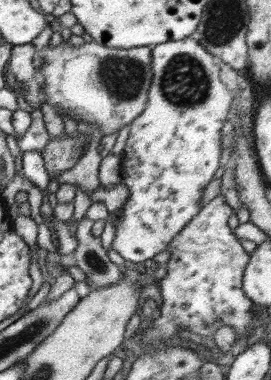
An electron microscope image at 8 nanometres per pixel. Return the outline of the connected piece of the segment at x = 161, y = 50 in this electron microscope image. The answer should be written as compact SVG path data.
M187 36L183 39L159 43L159 45L152 48L151 57L152 82L148 91L148 100L146 101L145 109L131 123L127 145L121 153L123 160L122 166L124 167L121 183L129 189L129 200L127 200L127 203L118 212L120 222L116 227L116 236L111 244L113 251L119 253L119 257L133 263L143 263L154 258L161 251L167 250L169 242L175 235L199 213L202 207L198 203L203 197L205 188L211 183L215 172L220 167L220 159L223 151L221 129L223 129L223 126L228 121L229 109L231 109L231 103L233 103L234 98L233 93L231 93L227 85L219 78L222 72L220 72L219 66L213 62L213 56L209 54L197 39Z

